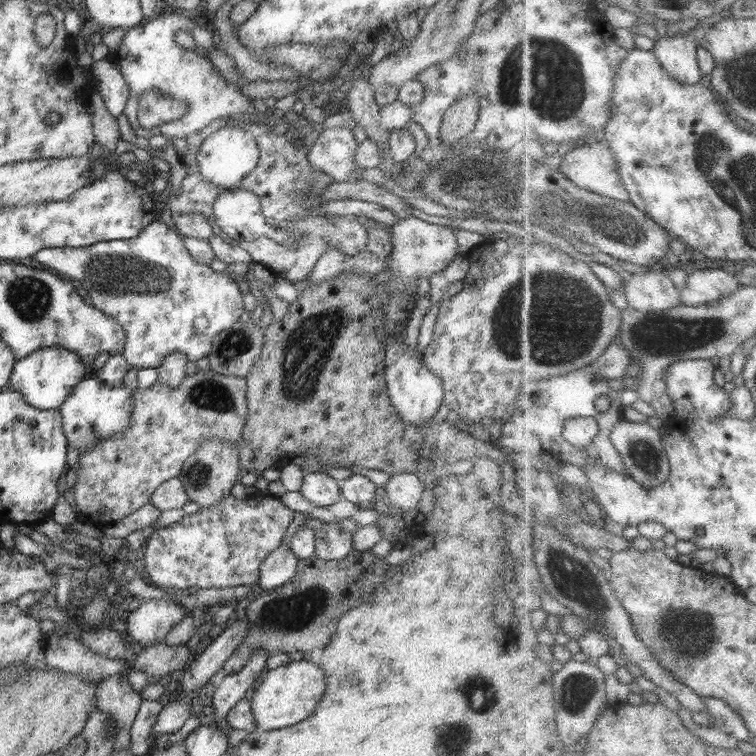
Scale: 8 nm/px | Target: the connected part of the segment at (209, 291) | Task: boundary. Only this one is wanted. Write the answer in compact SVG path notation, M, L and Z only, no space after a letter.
M155 218L136 238L95 242L83 248L44 248L31 262L40 269L62 272L68 280L80 280L93 306L124 329L126 342L122 354L128 364L138 369L158 368L172 352L184 354L188 361L195 362L208 357L214 336L239 322L245 309L242 292L230 274L214 272L209 266L199 264L184 247L183 237L169 220L162 222Z

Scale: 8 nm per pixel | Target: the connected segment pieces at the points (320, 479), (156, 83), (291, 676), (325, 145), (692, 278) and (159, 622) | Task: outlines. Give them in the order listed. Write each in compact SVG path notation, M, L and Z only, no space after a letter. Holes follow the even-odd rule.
M310 472L304 474L300 494L307 498L314 506L330 506L336 504L341 490L336 479L326 472Z
M174 8L166 9L157 18L144 17L138 25L128 28L119 48L109 53L108 59L120 68L129 86L129 97L124 113L136 136L148 140L155 134L160 134L167 139L184 139L190 133L202 131L218 118L267 122L270 111L240 93L238 87L226 83L220 72L214 69L209 57L200 56L195 50L186 49L176 43L174 34L178 30L191 32L196 20L186 17L182 11ZM150 89L158 89L160 93L174 97L174 100L186 101L187 114L183 115L183 118L160 126L142 127L137 120L138 97Z
M303 659L300 662L290 661L274 670L266 670L254 686L254 694L250 700L257 729L281 730L306 720L322 700L326 692L326 681L327 677L321 666Z
M328 128L309 148L307 160L334 181L360 183L360 168L355 162L358 146L353 132L348 128Z
M690 270L687 285L681 290L686 305L700 306L732 297L744 287L728 270Z
M173 598L148 600L129 614L127 636L144 648L163 643L166 634L190 614Z

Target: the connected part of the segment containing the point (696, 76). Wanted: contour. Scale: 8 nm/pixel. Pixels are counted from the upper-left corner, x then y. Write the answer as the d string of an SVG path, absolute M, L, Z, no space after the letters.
M691 32L659 37L654 51L661 59L662 66L666 67L674 78L686 84L700 84L704 76L698 60L700 47L699 41Z

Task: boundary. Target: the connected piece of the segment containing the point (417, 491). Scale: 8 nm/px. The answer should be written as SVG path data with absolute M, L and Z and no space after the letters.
M396 473L384 485L384 496L394 510L409 512L418 505L426 484L416 473Z

